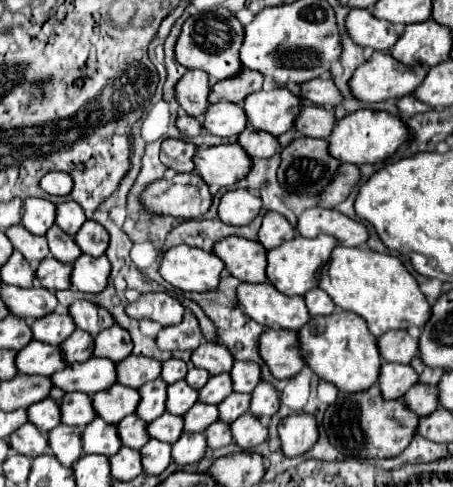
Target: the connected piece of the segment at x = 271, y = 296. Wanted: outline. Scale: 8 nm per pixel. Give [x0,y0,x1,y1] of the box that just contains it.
[238,283,310,331]

